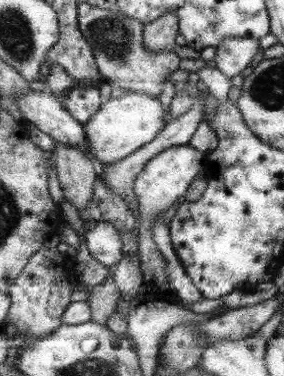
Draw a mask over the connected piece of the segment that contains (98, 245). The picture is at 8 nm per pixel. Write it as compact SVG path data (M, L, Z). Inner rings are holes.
M89 223L81 236L84 238L91 255L104 266L113 269L123 260L123 236L111 223Z

